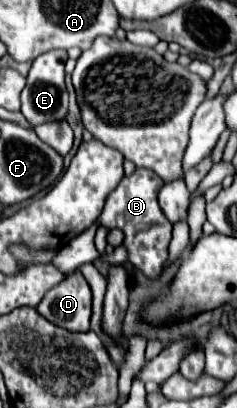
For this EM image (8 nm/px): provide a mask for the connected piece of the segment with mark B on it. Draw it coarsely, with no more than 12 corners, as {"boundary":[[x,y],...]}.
{"boundary":[[135,168],[97,220],[125,232],[129,262],[157,278],[171,222],[161,178]]}

